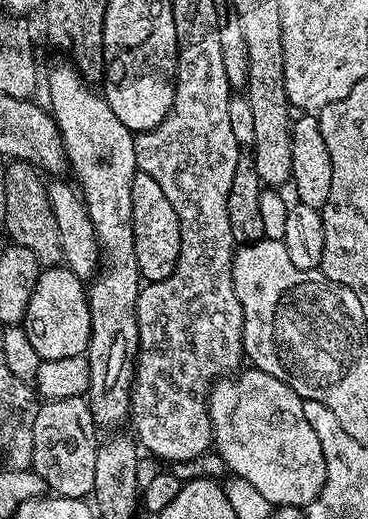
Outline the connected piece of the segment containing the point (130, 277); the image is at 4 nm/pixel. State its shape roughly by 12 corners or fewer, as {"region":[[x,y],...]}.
{"region":[[63,61],[48,103],[102,260],[87,284],[88,408],[132,410],[142,286],[136,135]]}

